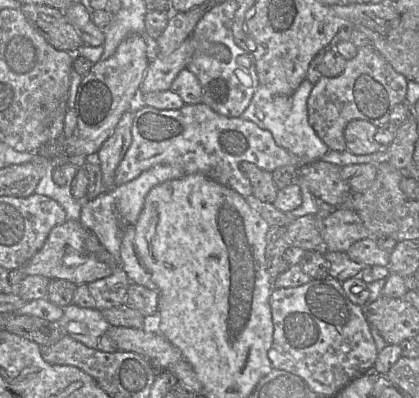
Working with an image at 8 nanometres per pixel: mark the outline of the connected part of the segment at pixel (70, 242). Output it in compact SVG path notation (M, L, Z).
M66 220L51 229L42 248L23 264L21 269L24 276L40 275L49 280L62 279L74 283L88 284L112 274L112 267L89 253L85 246L87 230L79 220Z

